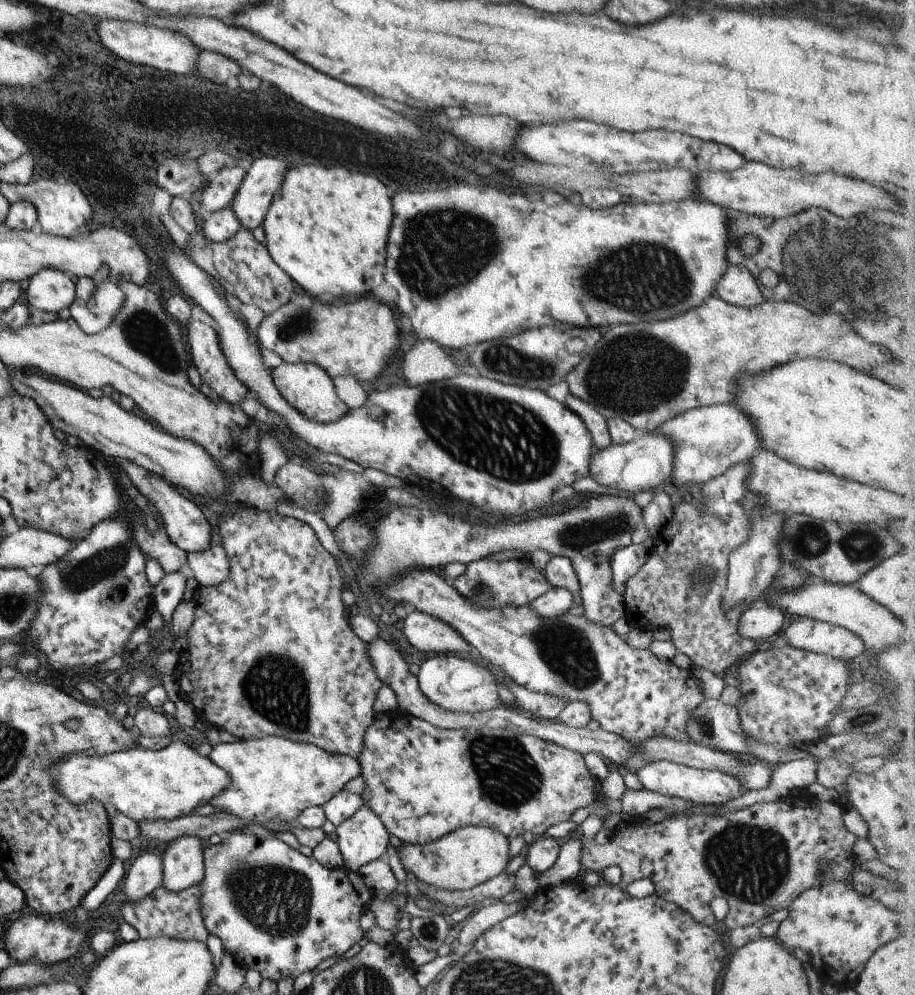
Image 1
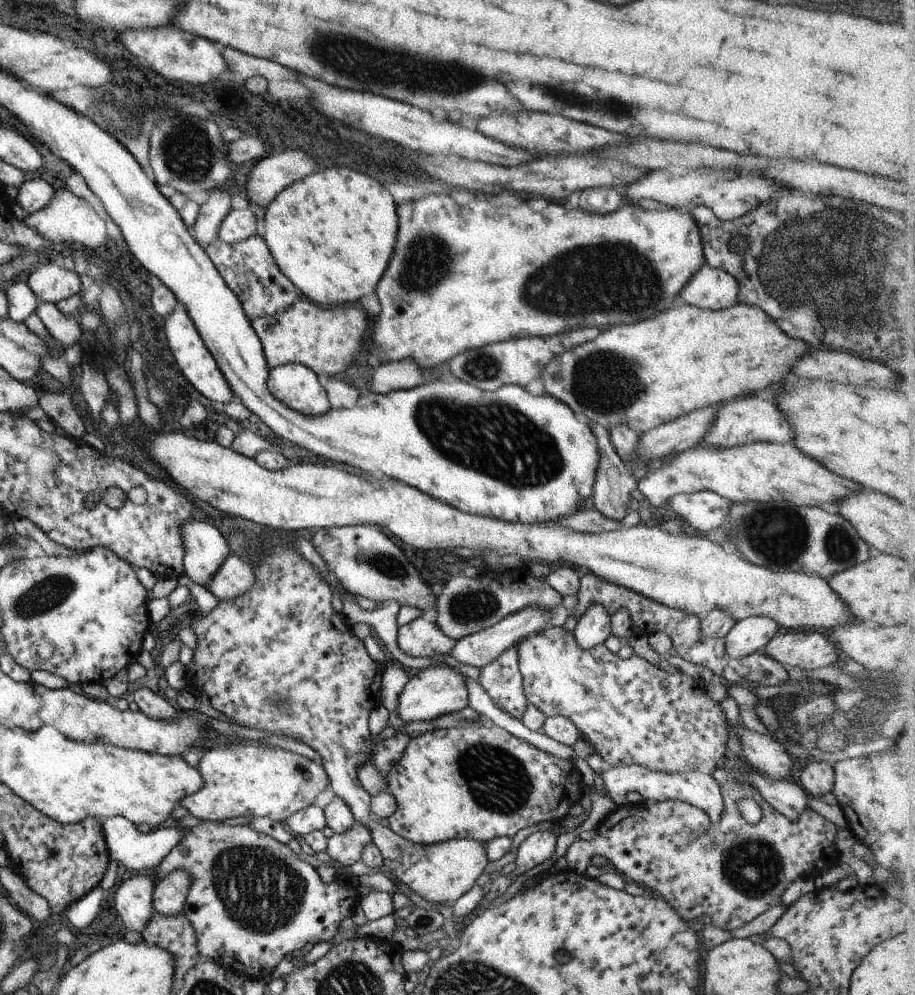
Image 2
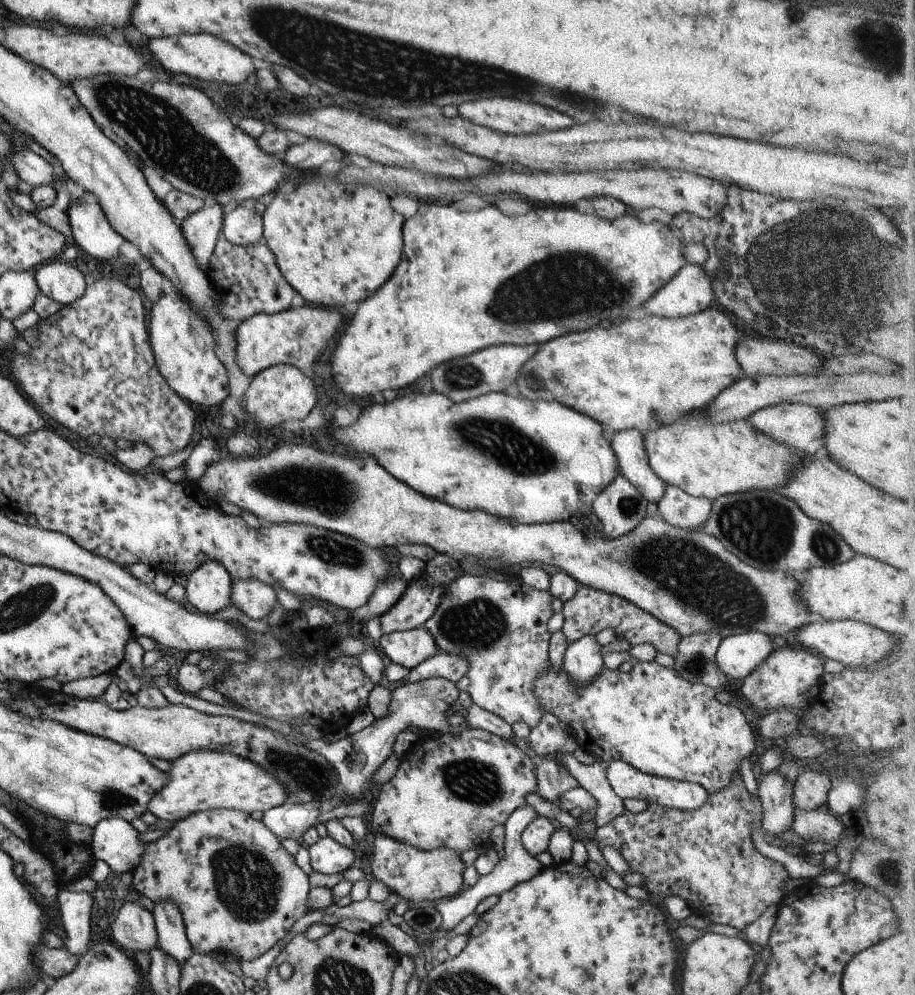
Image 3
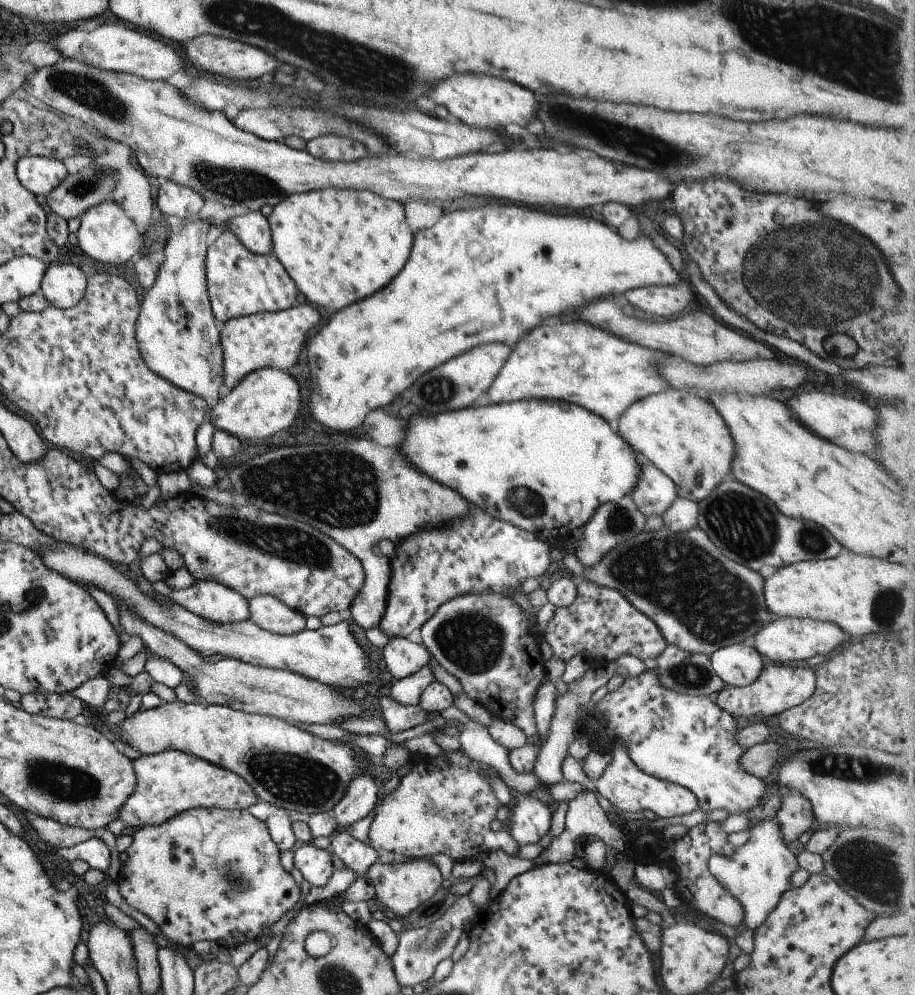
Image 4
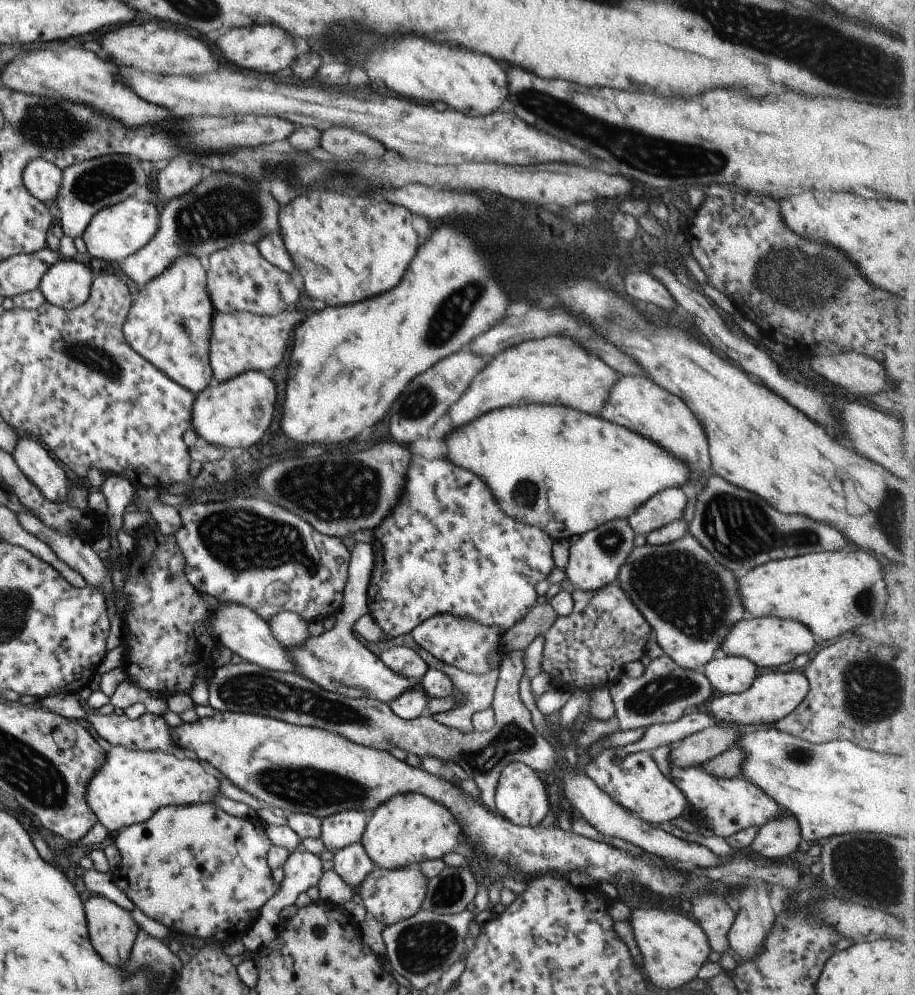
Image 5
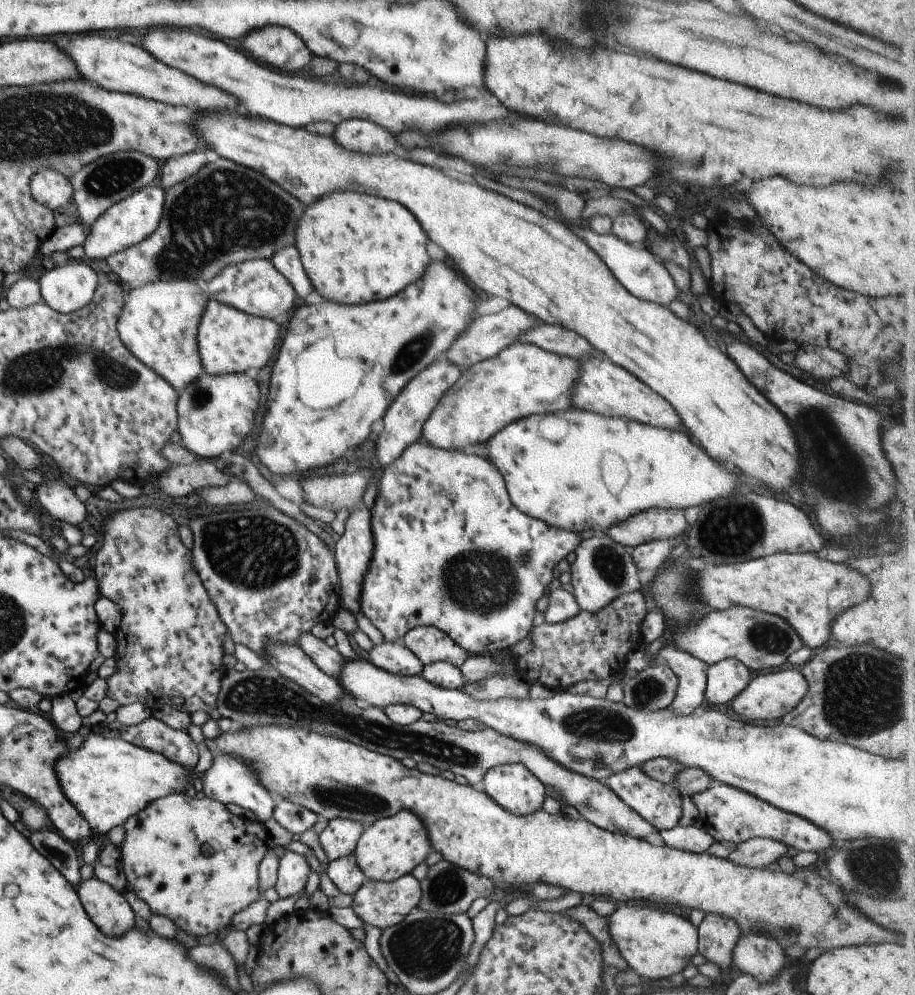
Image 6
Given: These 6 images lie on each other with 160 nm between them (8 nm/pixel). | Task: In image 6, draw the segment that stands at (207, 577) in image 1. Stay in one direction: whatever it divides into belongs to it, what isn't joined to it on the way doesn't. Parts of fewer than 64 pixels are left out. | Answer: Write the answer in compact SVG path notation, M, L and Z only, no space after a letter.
M309 631L302 632L297 637L296 644L321 672L338 679L343 658L335 648L327 646L324 641L312 636Z

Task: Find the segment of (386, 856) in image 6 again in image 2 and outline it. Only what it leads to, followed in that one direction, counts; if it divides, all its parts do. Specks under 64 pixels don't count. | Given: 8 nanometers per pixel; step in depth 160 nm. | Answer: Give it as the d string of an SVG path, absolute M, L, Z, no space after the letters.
M487 722L481 727L435 729L431 730L431 732L423 732L419 736L415 736L415 738L408 738L407 748L405 748L403 756L395 761L395 764L388 771L385 789L395 800L395 810L393 810L391 816L387 816L388 828L398 836L405 838L405 840L423 846L439 844L439 842L447 842L447 840L459 838L477 840L477 842L485 842L494 837L503 836L510 839L517 830L539 824L539 822L547 822L547 820L551 820L551 822L562 820L568 814L569 808L579 801L580 785L582 785L580 781L579 772L569 760L561 760L561 758L555 758L555 756L543 752L543 750L538 750L531 746L531 744L511 736L503 728L499 728L491 723Z

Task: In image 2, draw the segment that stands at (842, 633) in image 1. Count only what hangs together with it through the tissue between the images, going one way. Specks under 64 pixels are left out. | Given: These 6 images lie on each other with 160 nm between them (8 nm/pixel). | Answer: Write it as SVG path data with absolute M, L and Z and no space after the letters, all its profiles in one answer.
M789 630L776 634L762 651L765 656L769 656L769 660L781 664L785 670L789 670L790 666L813 670L839 664L842 660L829 637L819 632Z

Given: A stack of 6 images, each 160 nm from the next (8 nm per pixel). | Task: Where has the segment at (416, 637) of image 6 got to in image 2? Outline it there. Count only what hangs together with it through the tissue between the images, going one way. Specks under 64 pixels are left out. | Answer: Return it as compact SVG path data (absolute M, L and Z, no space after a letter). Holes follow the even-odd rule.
M510 569L504 572L484 572L476 578L467 578L458 573L450 576L435 596L433 610L437 613L435 626L451 640L460 640L467 635L491 628L525 606L553 608L561 605L562 597L549 587L545 578L531 576L527 569ZM514 645L503 650L493 662L481 667L477 681L496 708L516 720L522 718L528 701L523 695Z

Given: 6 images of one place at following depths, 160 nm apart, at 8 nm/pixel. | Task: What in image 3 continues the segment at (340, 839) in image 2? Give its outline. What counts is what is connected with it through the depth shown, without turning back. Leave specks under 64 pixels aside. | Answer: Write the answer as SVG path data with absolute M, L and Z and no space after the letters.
M330 837L320 838L307 848L311 869L324 875L341 873L349 869L355 860L353 849L339 845Z

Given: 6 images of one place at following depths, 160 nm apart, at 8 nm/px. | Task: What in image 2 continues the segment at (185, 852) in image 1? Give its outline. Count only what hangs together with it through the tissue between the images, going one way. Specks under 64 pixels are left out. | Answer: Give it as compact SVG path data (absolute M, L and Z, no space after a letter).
M173 870L165 878L156 881L152 893L152 910L161 916L181 914L189 884L191 876L185 870Z

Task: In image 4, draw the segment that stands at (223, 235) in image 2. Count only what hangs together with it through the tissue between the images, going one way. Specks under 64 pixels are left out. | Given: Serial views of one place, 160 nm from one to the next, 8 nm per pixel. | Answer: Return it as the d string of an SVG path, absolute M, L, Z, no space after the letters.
M258 210L229 218L227 230L254 254L271 253L271 232L266 218Z

